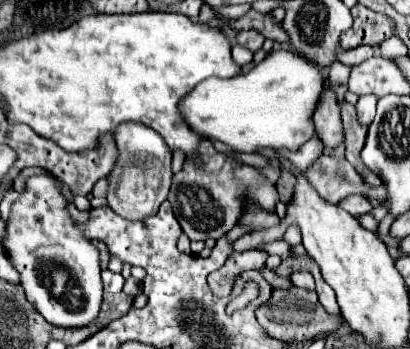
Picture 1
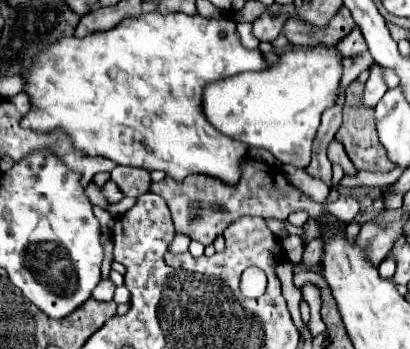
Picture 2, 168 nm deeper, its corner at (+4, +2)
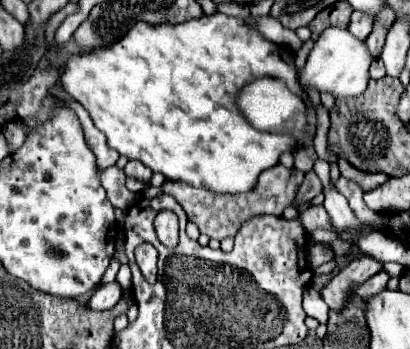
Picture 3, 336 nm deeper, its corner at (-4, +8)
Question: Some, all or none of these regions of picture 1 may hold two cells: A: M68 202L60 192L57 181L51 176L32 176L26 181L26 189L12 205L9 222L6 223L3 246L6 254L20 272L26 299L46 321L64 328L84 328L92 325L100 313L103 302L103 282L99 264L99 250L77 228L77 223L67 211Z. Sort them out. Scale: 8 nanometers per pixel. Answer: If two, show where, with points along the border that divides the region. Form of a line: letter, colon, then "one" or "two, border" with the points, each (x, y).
A: one

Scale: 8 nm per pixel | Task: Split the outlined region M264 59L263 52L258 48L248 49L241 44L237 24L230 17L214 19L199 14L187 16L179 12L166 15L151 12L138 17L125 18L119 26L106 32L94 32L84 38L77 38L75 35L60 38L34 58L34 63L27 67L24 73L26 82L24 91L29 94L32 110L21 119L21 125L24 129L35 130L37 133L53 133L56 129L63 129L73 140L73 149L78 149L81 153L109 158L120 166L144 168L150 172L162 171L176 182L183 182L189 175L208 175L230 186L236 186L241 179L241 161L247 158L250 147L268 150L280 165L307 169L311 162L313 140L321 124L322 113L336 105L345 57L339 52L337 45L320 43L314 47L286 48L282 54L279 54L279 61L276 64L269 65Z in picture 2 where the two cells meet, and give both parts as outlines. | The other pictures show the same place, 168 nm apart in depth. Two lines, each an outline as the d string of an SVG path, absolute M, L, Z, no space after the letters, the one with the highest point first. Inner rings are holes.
M151 12L138 17L125 18L119 26L106 32L94 32L84 38L77 38L75 35L60 38L34 58L34 63L27 67L27 71L24 73L26 82L24 91L29 94L32 110L29 110L24 119L21 119L21 125L24 129L35 130L37 133L53 133L56 129L63 129L65 134L73 140L73 149L78 149L81 153L109 158L120 166L144 168L150 172L152 170L162 171L176 182L183 182L189 175L208 175L210 178L219 179L230 186L236 186L241 179L241 161L247 158L250 147L216 131L216 128L205 118L203 93L206 85L217 80L223 80L229 76L241 74L241 72L259 72L268 68L269 64L264 59L263 52L258 48L248 49L241 44L237 24L230 17L223 16L221 19L214 19L205 18L199 14L187 16L179 12L166 15L160 14L160 12Z
M337 45L286 48L279 61L259 71L241 72L205 86L203 109L221 134L271 152L280 165L307 169L322 113L336 105L345 57Z

